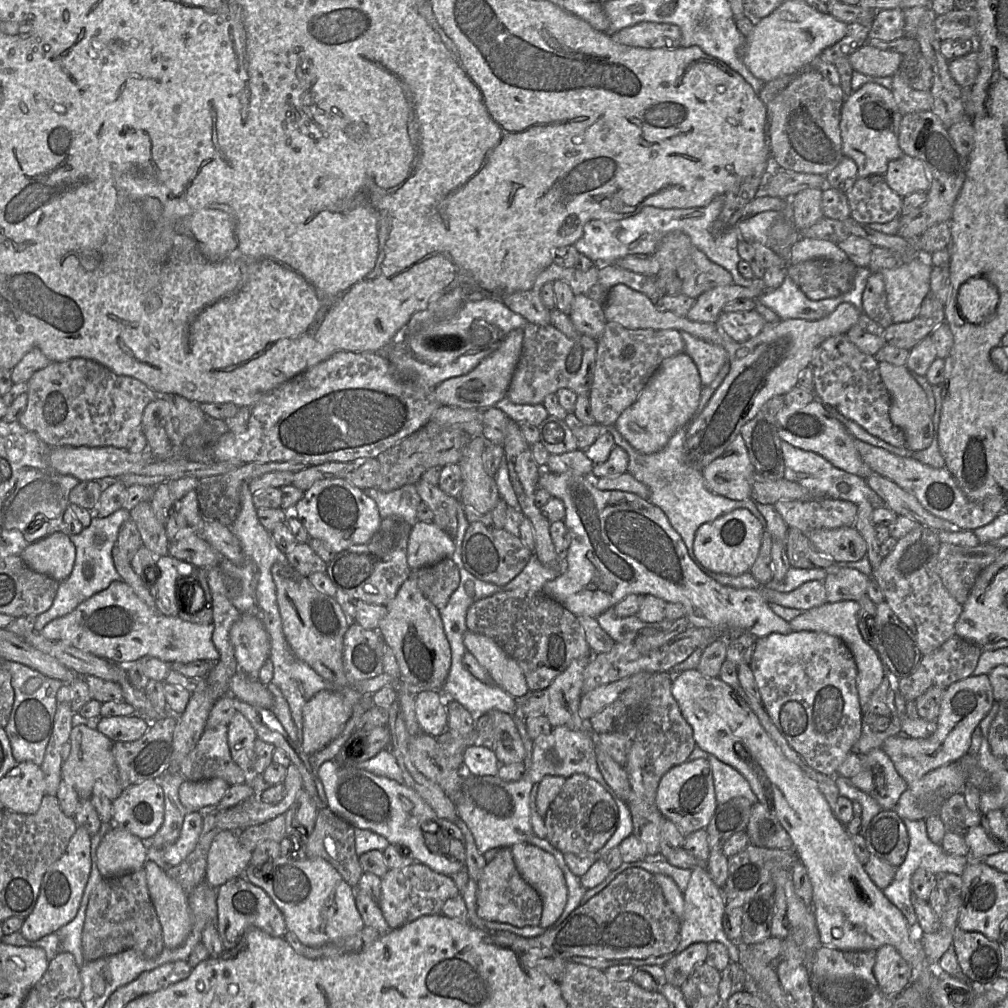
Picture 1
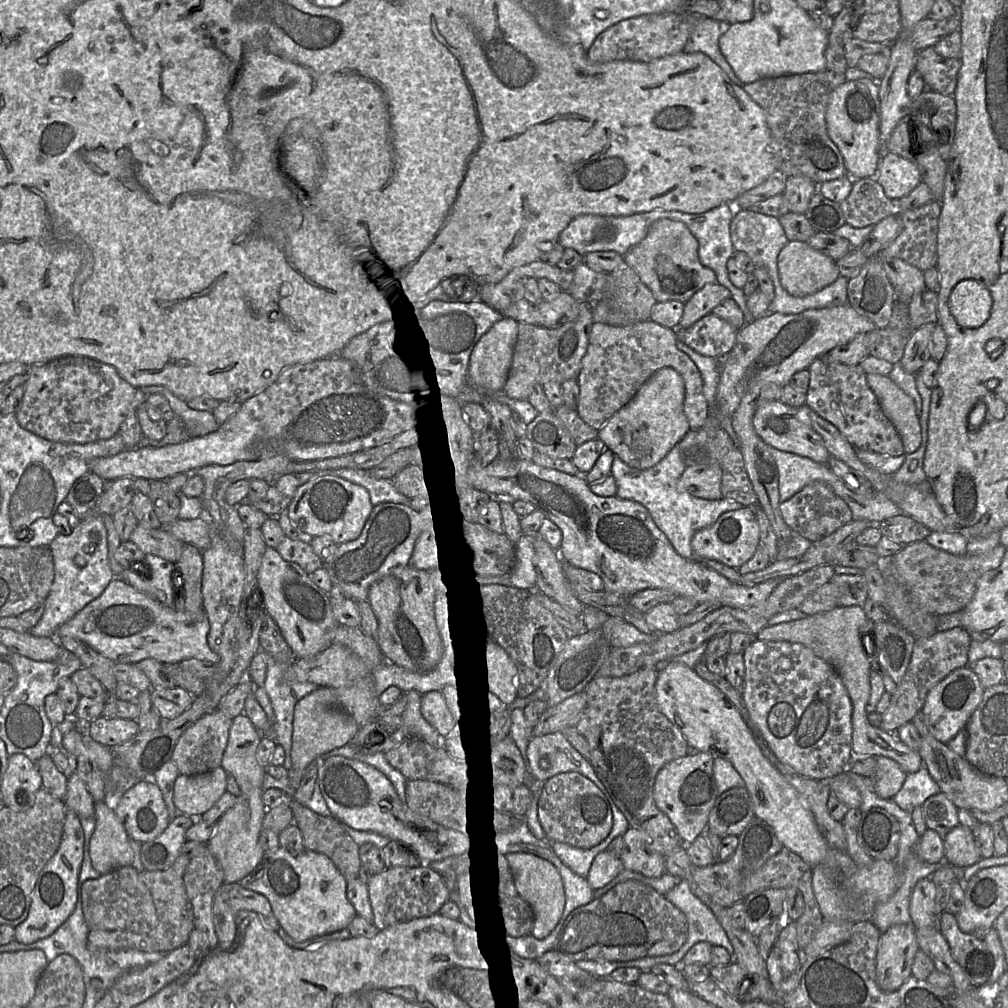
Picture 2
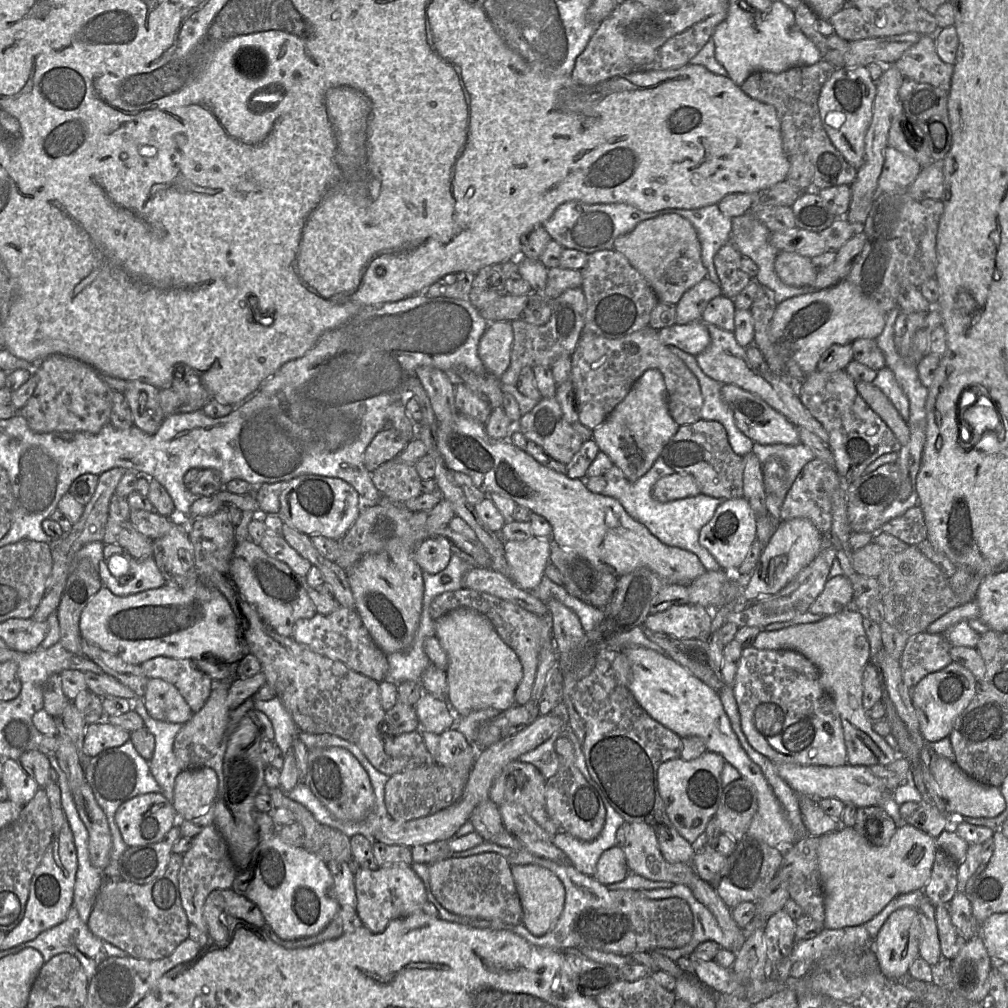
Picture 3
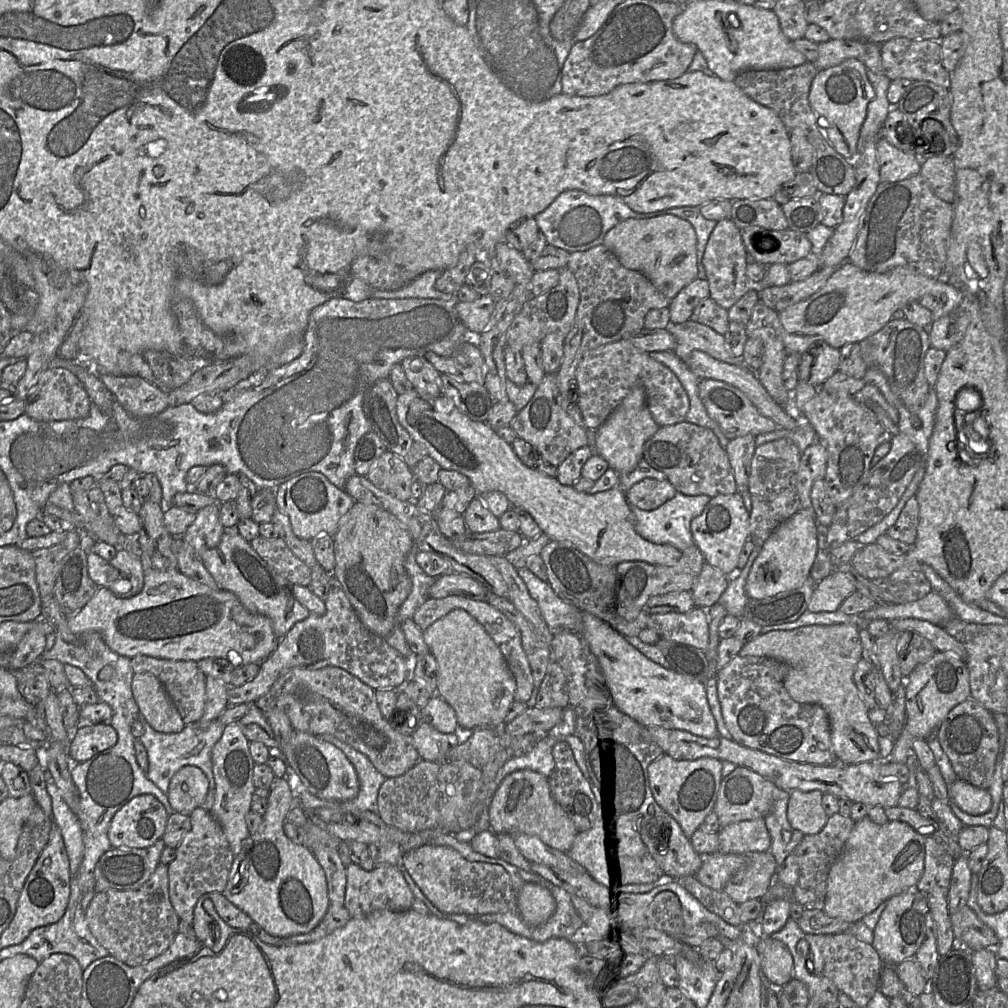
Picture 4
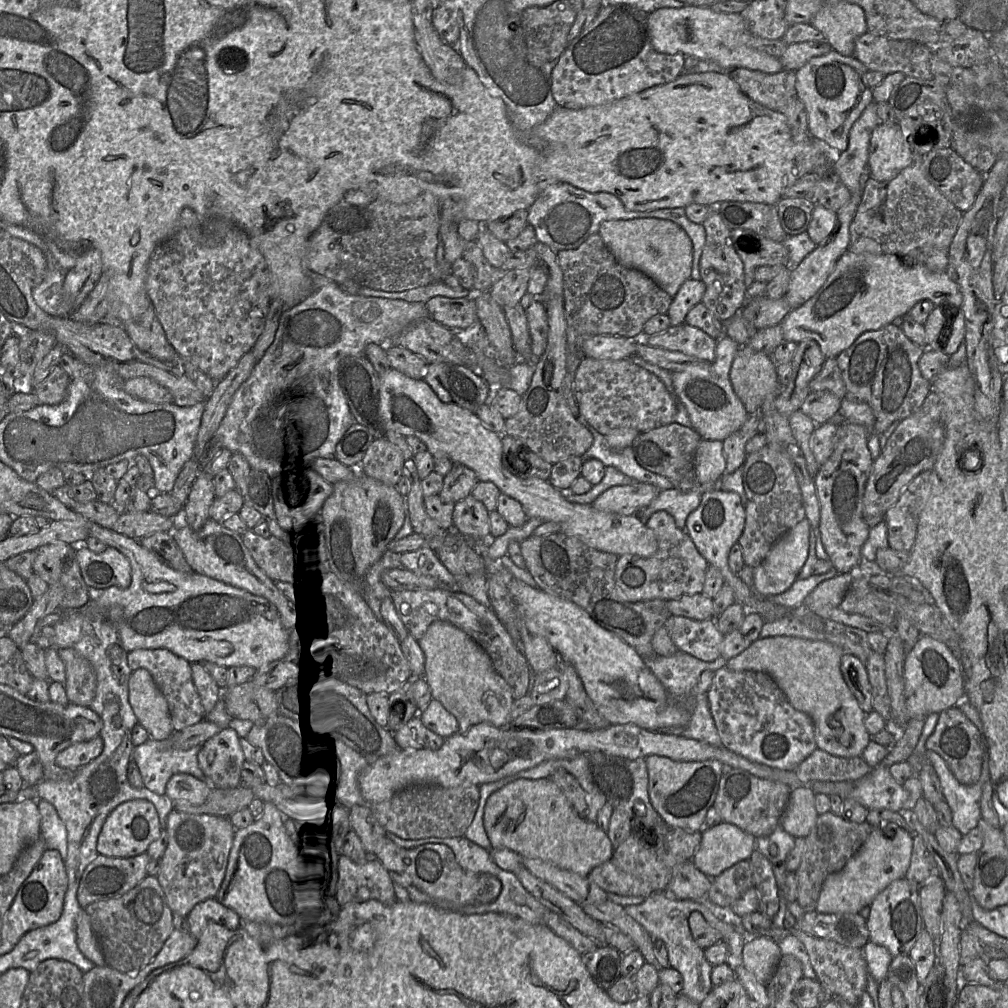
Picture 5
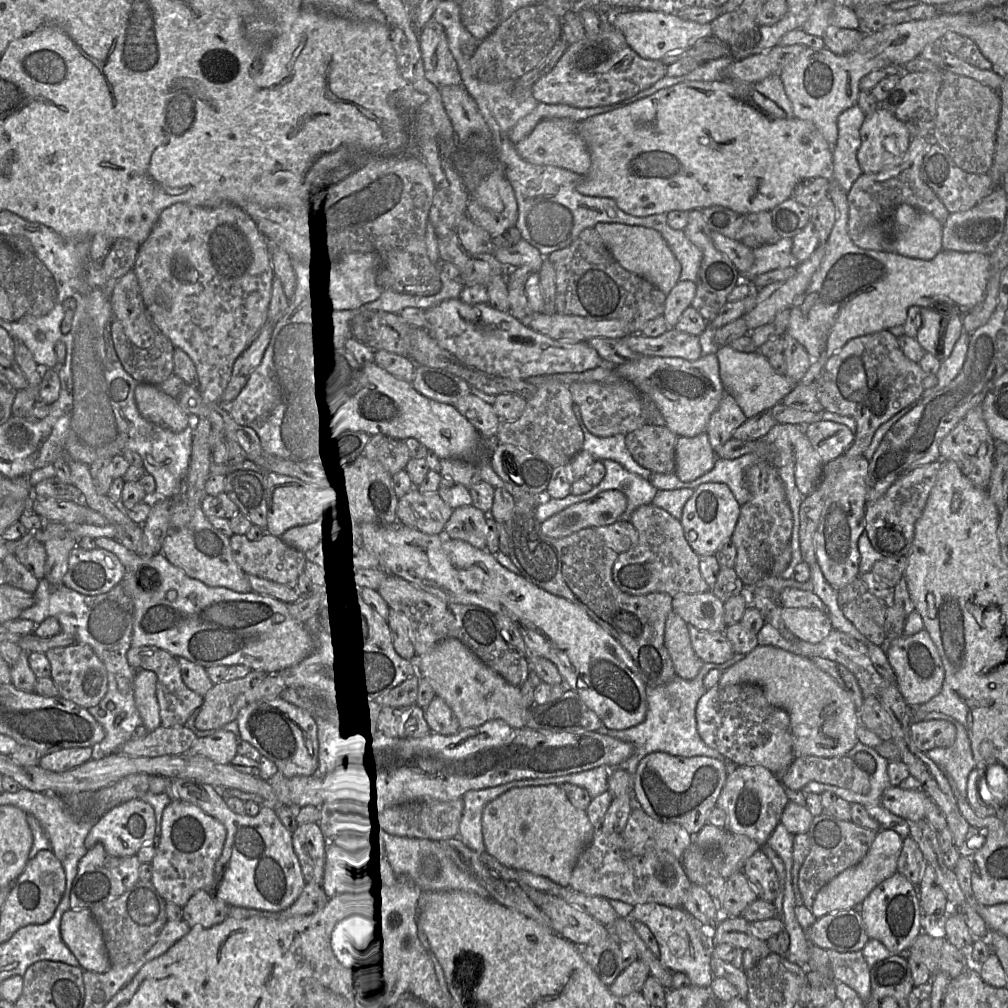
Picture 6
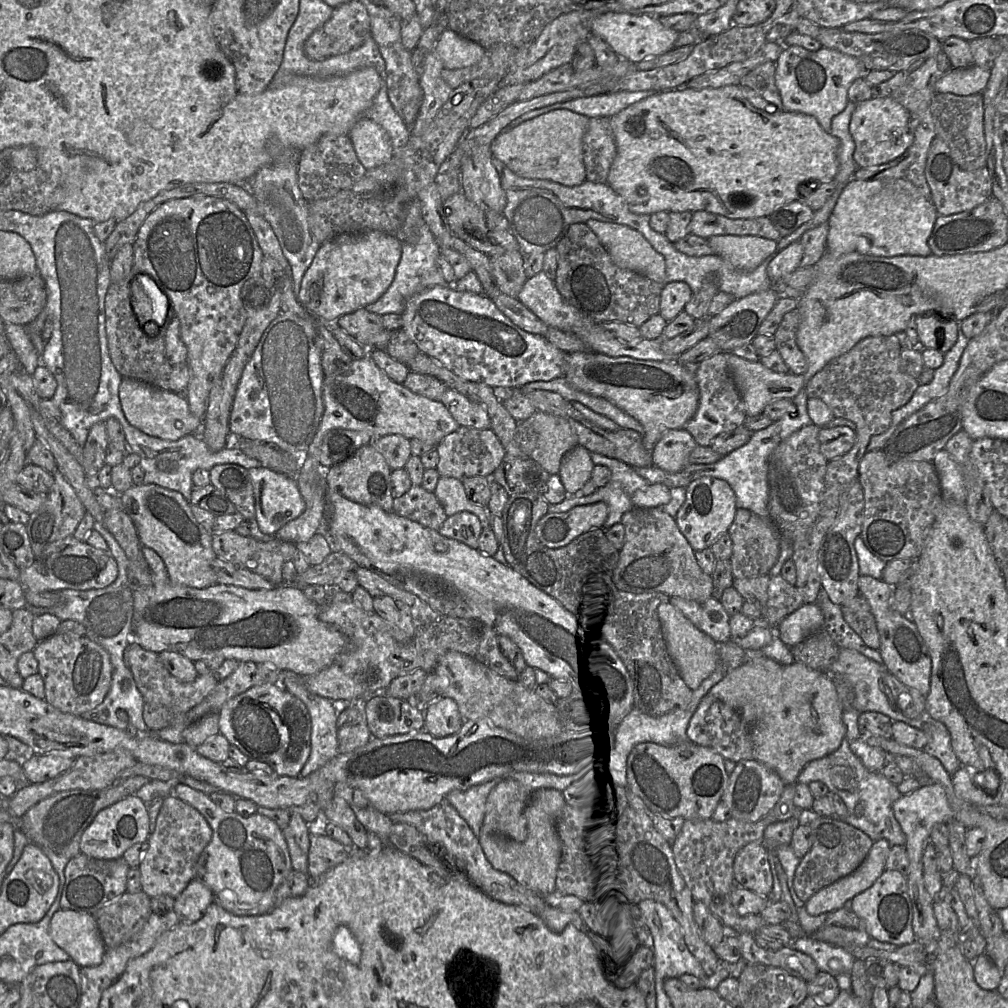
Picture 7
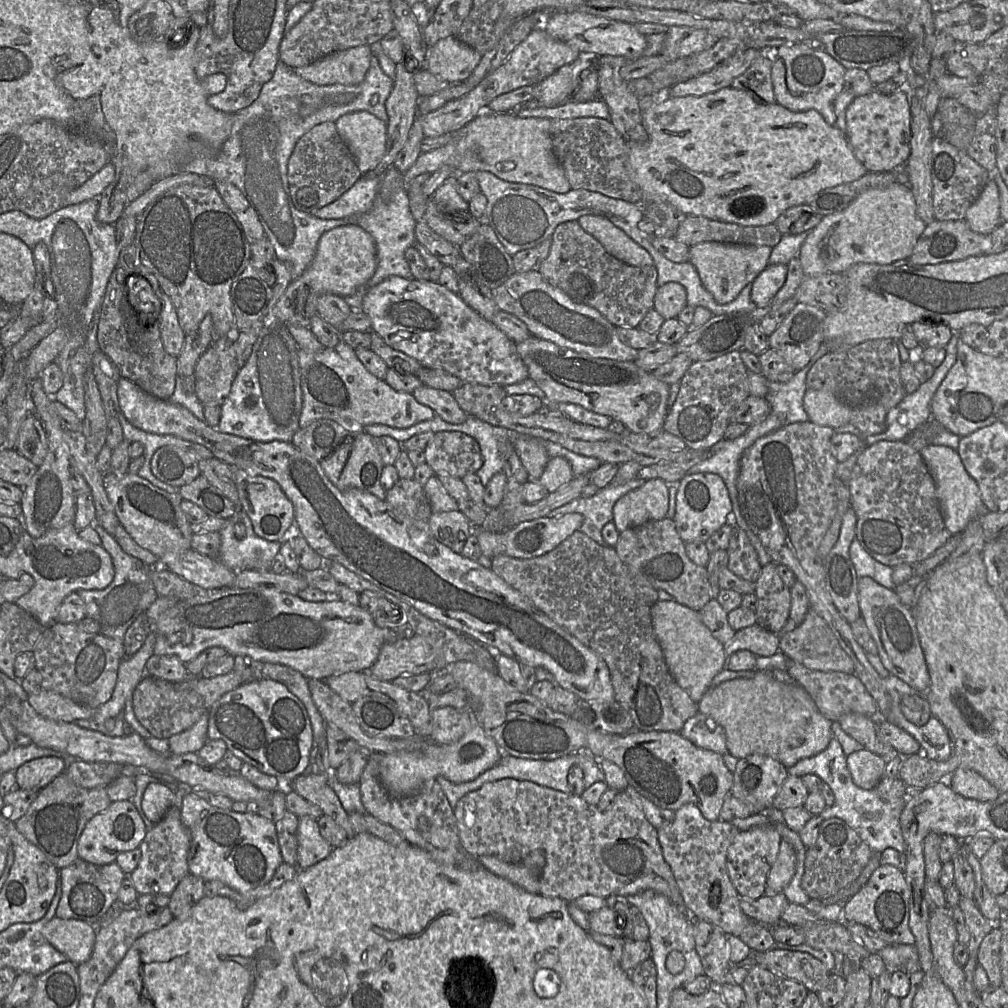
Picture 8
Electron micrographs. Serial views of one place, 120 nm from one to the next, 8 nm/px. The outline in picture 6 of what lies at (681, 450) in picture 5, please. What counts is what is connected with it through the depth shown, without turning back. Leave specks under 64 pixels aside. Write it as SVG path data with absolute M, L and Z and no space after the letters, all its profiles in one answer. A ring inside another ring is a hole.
M645 424L625 436L627 449L642 467L656 473L675 471L678 436L665 425Z

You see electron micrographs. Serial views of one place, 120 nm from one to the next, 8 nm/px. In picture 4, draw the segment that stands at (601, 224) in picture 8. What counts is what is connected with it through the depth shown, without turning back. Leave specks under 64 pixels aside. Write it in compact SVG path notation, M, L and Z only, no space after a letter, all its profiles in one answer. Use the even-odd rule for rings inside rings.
M675 215L624 220L605 234L603 245L617 257L622 266L642 273L669 300L698 279L696 232L688 221Z

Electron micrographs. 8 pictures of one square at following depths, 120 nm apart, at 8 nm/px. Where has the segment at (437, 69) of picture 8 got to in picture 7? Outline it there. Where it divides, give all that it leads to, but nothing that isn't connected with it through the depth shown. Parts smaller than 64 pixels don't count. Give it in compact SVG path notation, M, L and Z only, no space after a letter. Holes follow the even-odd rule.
M449 29L440 34L434 50L443 62L444 68L448 70L474 65L482 59L485 52L479 44Z

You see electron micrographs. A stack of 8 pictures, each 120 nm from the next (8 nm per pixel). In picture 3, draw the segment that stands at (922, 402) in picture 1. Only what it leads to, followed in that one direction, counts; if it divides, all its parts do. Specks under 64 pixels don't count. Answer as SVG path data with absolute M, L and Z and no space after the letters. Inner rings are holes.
M858 382L856 389L865 402L883 419L902 445L910 439L908 422L902 418L889 398L872 382Z

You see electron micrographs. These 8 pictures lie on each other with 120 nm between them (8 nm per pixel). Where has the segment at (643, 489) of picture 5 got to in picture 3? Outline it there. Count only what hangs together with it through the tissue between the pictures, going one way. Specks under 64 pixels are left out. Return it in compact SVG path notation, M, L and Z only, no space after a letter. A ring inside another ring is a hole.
M672 474L661 478L652 489L652 497L661 502L668 503L700 495L696 480L687 474Z

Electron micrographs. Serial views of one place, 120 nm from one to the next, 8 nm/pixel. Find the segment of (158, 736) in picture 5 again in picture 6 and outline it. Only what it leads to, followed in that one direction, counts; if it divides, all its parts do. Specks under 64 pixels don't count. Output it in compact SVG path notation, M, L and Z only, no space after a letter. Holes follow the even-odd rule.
M149 670L138 672L134 679L135 705L148 733L162 726L156 684L157 676L153 671Z

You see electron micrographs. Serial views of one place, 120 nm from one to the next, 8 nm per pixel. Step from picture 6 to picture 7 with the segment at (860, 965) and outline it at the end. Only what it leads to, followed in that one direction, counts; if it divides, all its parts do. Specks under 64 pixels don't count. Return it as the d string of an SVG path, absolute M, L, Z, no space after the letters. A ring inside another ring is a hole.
M811 935L793 940L785 945L810 956L821 972L826 972L833 977L849 973L856 961L853 955L840 946L835 946L824 941L819 941Z

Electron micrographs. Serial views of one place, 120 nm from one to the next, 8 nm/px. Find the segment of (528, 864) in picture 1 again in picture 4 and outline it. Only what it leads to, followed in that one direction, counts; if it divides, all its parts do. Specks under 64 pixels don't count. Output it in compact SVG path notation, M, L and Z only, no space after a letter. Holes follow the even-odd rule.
M526 882L518 891L518 912L529 926L536 927L547 922L556 906L551 891L541 884Z

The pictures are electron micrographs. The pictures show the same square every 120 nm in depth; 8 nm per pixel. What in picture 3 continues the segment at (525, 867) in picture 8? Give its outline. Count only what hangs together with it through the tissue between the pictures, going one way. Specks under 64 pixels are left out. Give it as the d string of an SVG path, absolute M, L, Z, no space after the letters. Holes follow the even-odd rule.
M517 759L509 762L495 779L489 791L489 799L497 806L504 803L515 803L523 806L536 823L551 837L554 837L560 830L547 814L545 787L546 780L538 769Z

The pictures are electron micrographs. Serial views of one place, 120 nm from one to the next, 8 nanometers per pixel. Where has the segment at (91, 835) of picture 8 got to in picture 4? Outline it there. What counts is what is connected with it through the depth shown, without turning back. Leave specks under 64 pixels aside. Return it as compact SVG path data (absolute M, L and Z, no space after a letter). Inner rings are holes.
M152 794L133 797L111 820L108 837L112 848L147 848L161 839L169 815Z

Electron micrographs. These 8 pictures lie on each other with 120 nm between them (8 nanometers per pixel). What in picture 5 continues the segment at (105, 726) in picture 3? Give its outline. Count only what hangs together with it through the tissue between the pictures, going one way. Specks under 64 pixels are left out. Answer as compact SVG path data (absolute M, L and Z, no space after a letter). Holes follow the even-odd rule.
M100 735L89 741L75 743L57 755L55 766L75 770L96 759L102 753L103 746L103 739Z

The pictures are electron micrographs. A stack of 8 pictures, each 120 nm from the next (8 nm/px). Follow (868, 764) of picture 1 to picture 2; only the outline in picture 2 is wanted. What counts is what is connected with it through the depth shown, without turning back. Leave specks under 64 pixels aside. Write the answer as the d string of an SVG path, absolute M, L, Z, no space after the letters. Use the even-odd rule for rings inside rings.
M886 756L875 757L877 768L871 780L875 792L883 799L893 799L903 786L907 773L894 760Z

